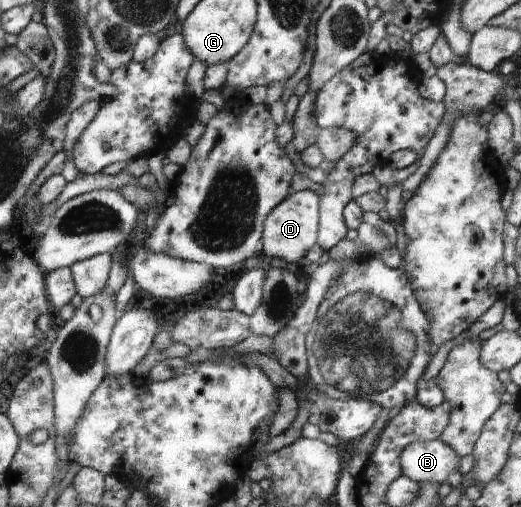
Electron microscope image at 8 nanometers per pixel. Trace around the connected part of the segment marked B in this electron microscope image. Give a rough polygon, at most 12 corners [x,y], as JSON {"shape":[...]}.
{"shape":[[436,439],[400,453],[402,474],[416,483],[445,483],[460,455]]}

